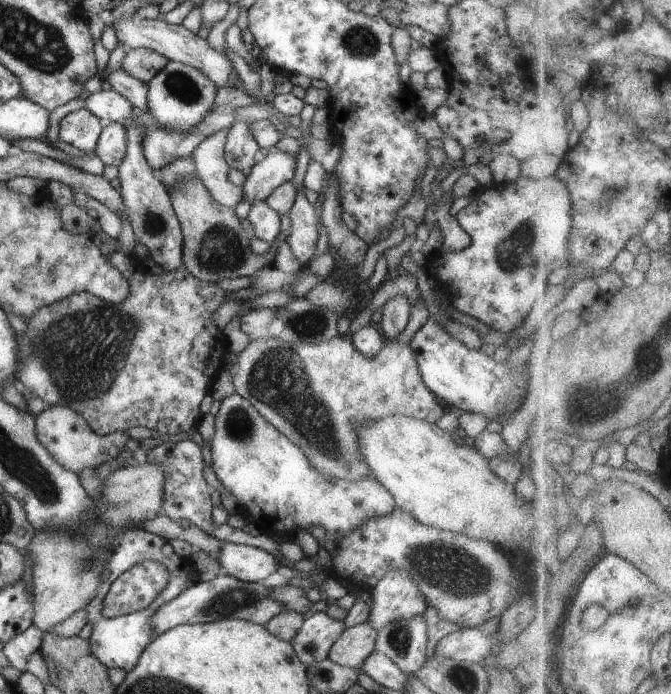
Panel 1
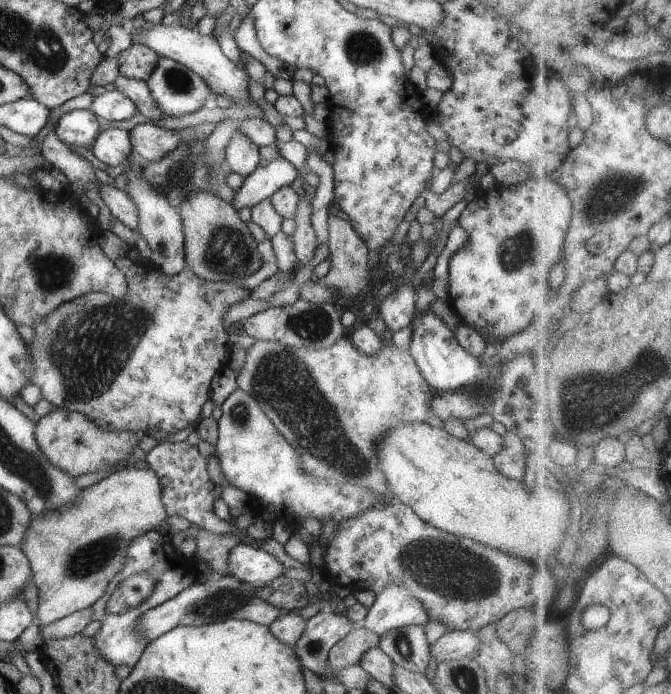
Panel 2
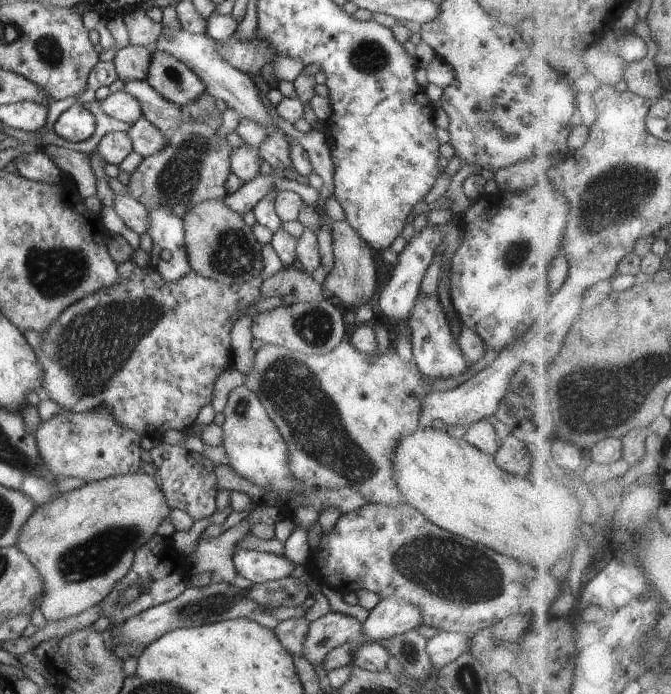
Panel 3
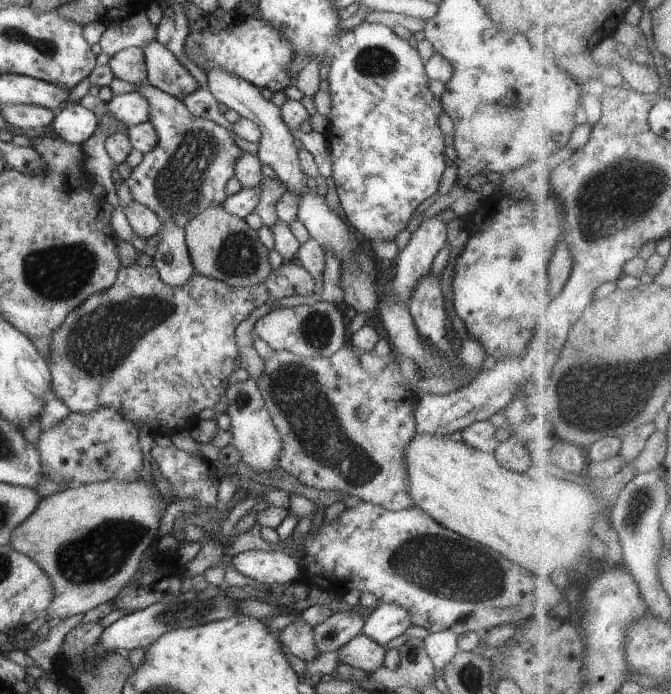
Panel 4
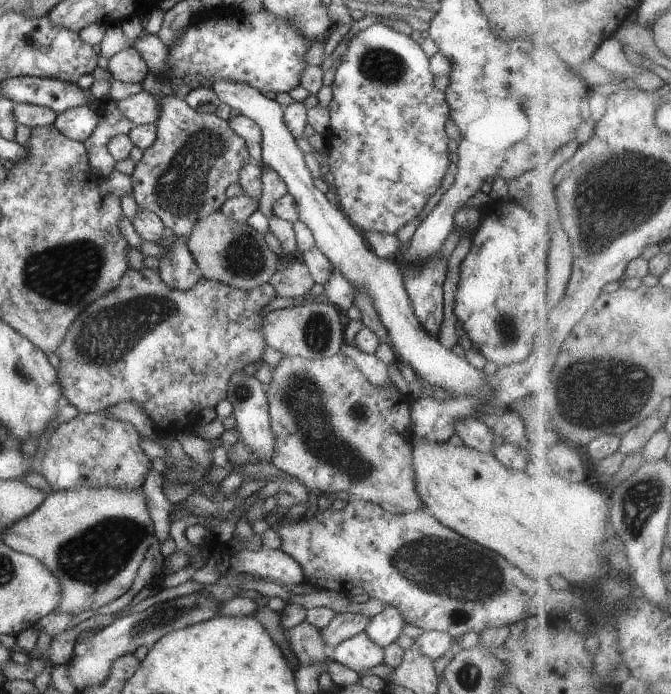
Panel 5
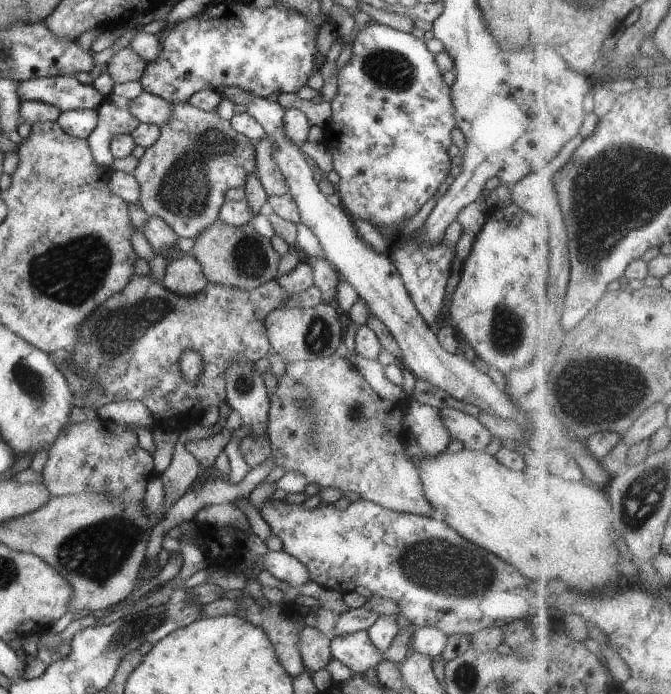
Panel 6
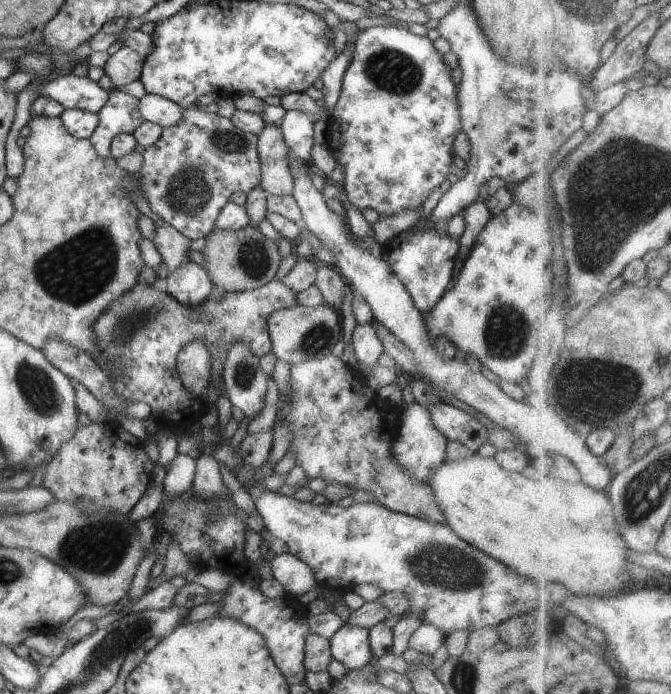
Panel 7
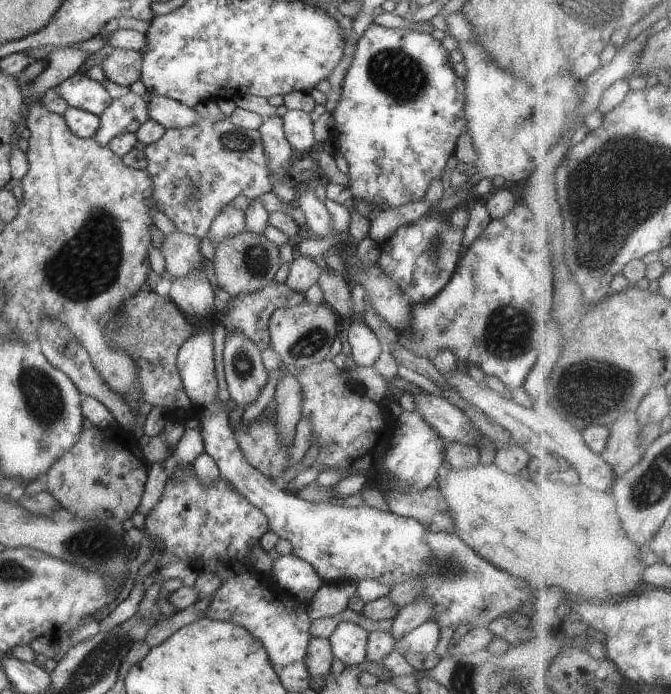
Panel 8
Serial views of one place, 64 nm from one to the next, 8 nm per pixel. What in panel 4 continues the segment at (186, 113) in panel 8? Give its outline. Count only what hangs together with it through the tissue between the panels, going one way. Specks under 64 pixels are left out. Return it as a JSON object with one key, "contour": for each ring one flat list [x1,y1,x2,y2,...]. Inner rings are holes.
{"contour":[[132,92,113,96,107,102,108,112,112,112,112,117,126,126,133,127,148,122,150,120,150,104,140,92]]}

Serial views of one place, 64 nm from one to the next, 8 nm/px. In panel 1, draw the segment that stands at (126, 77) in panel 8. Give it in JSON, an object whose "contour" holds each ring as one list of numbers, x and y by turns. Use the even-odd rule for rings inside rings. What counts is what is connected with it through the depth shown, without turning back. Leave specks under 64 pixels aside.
{"contour":[[140,47,127,51,120,68,132,78,147,83,150,82,151,78,154,78,155,74,158,74,158,71,166,66,166,62,168,62,168,59,161,54]]}

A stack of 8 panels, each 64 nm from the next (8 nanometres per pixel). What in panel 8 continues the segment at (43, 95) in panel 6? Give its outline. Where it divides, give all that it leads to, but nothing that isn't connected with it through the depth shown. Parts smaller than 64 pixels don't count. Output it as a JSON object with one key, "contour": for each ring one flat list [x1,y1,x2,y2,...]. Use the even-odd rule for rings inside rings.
{"contour":[[81,72,60,82,55,88,69,107,82,109,98,116,110,106,113,99,100,82,90,79]]}

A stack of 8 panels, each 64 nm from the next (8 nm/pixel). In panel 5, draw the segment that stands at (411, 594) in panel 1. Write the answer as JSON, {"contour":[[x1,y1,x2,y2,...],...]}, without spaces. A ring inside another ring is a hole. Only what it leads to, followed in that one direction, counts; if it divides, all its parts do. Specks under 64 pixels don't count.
{"contour":[[384,605,384,612,372,617,365,632,376,646,386,648,399,638,406,623,395,606]]}

